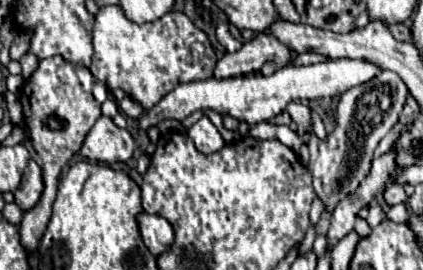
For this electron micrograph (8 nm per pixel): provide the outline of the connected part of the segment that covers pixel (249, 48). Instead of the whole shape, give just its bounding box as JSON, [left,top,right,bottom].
[214,34,298,78]

